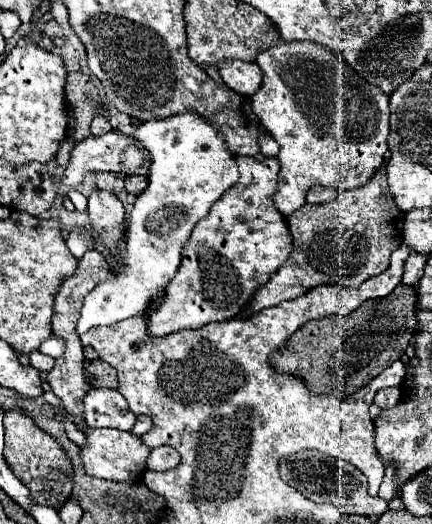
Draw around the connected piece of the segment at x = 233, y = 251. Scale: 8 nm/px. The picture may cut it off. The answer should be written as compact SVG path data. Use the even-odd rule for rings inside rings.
M236 156L236 164L240 170L238 182L230 190L226 190L226 194L218 202L214 202L210 214L194 226L192 236L182 250L182 264L176 276L166 286L166 300L156 312L148 316L150 338L162 338L184 328L202 328L210 322L234 318L238 310L246 306L250 294L254 294L258 286L266 284L292 252L292 236L286 218L278 212L278 208L272 202L272 192L276 188L276 178L280 172L278 158L256 160L252 156Z

